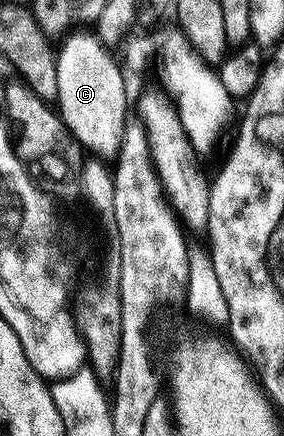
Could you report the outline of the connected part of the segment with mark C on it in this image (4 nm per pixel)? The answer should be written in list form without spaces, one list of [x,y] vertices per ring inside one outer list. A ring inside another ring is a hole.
[[[83,33],[70,34],[63,41],[63,48],[57,51],[57,110],[68,131],[95,154],[92,156],[103,161],[114,160],[124,143],[125,128],[129,123],[127,87],[114,57],[110,55],[112,52],[94,34],[79,34]]]

